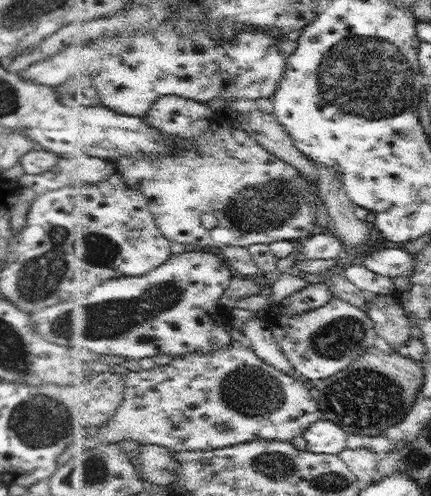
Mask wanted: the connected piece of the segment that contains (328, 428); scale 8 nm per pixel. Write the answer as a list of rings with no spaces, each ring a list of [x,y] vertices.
[[[321,419],[311,425],[304,435],[309,445],[308,450],[313,453],[341,455],[348,449],[350,433],[334,421]]]

